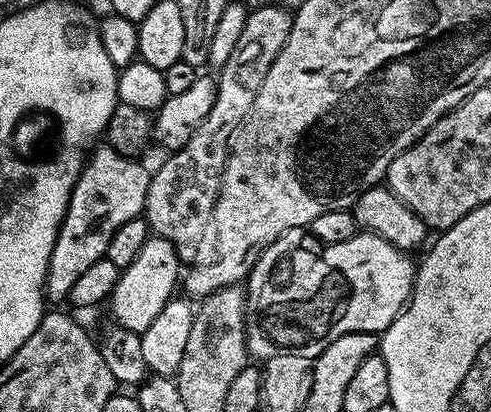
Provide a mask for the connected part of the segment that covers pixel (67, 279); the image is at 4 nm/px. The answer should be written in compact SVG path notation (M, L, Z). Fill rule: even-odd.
M107 143L91 150L83 171L74 183L68 210L50 255L50 267L44 284L44 295L49 302L67 302L74 283L94 263L106 257L114 231L118 231L122 223L143 214L150 173L140 163L137 158L114 151Z

